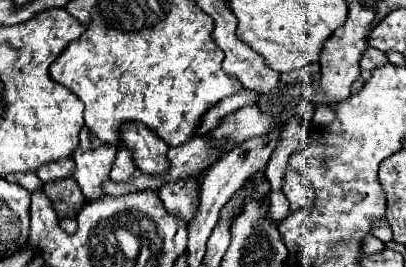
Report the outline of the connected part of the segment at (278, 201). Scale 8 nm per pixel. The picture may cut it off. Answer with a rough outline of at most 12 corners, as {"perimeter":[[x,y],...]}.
{"perimeter":[[269,192],[267,220],[279,224],[289,206],[283,192]]}

